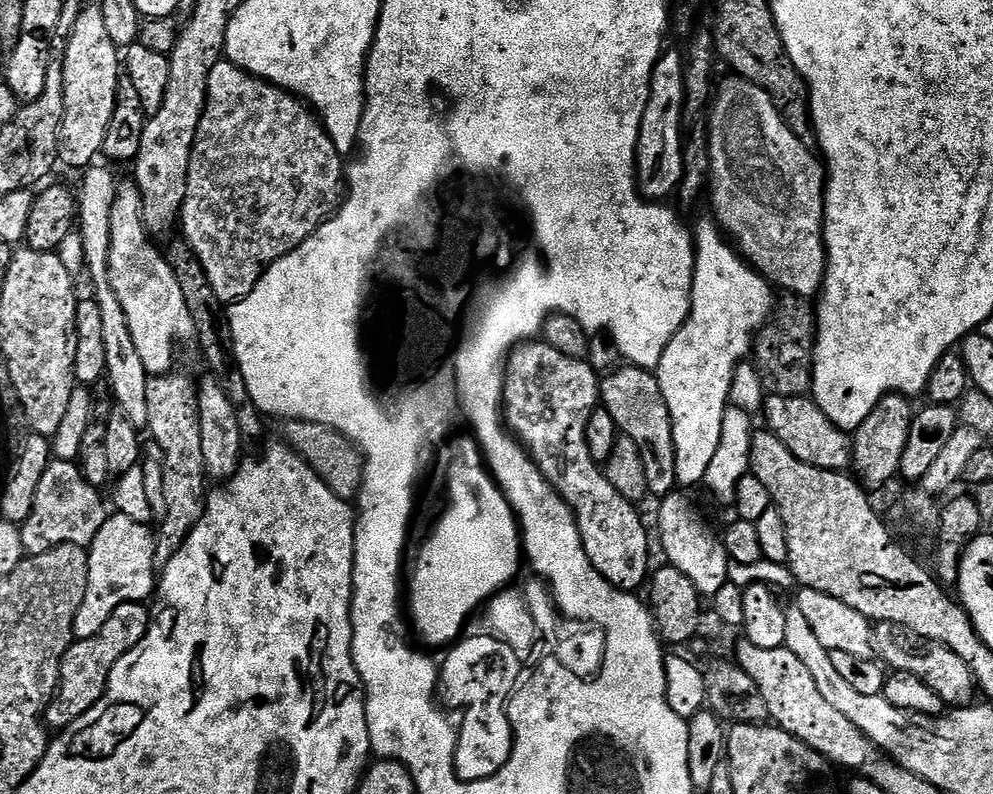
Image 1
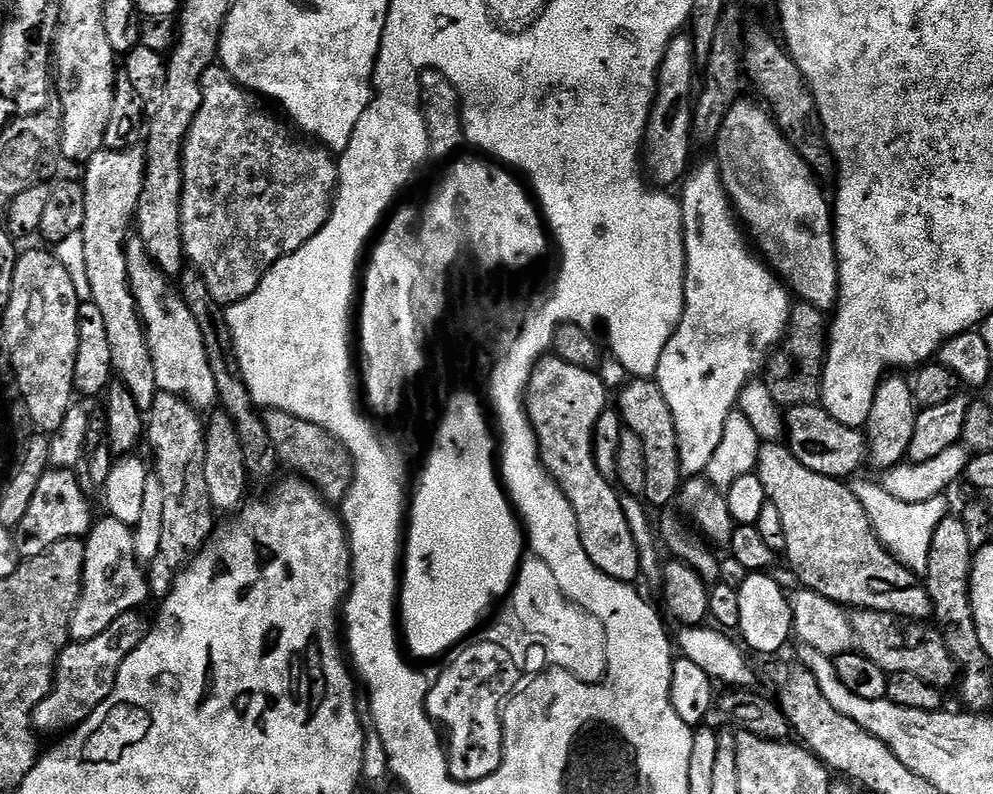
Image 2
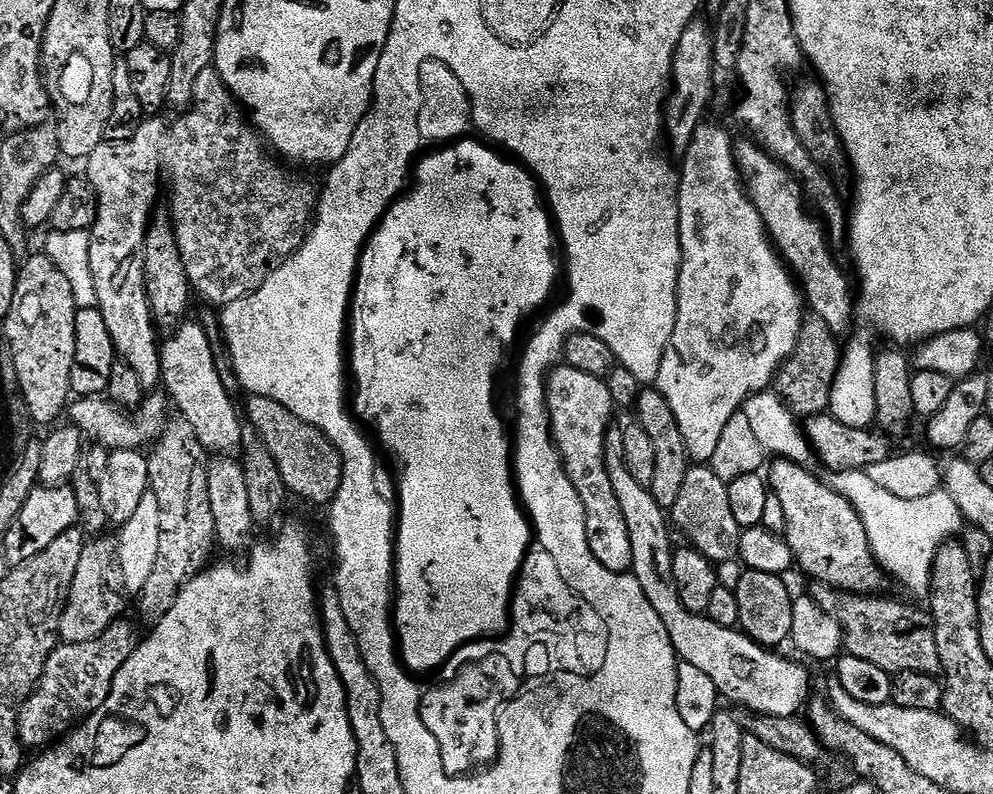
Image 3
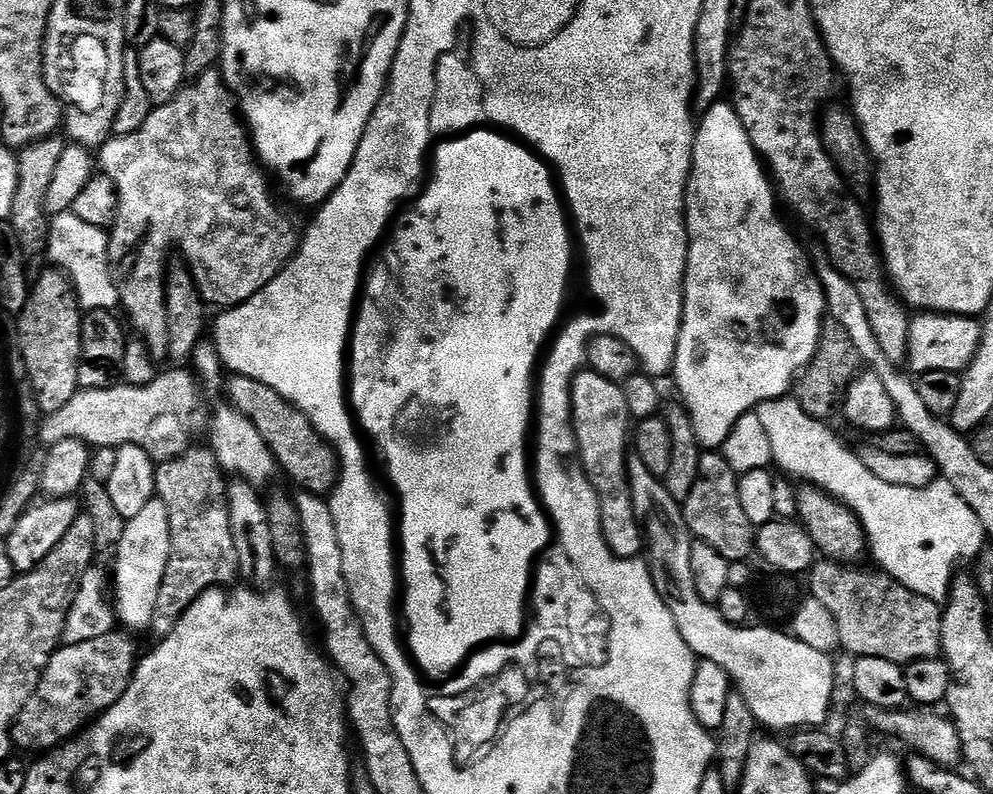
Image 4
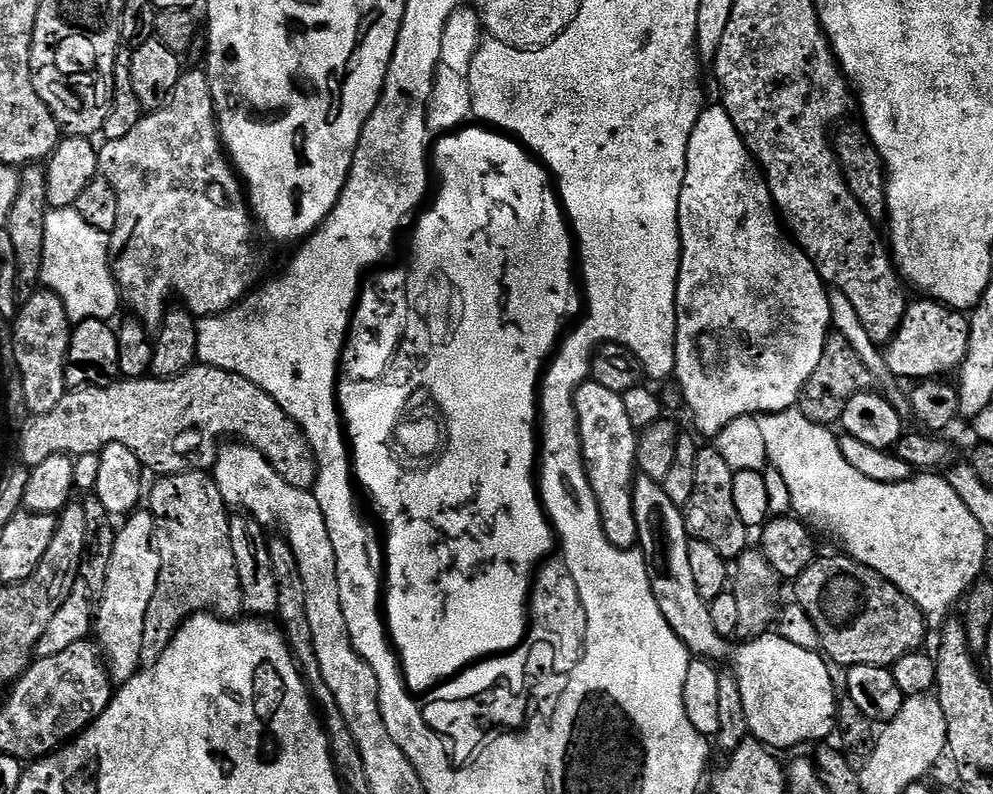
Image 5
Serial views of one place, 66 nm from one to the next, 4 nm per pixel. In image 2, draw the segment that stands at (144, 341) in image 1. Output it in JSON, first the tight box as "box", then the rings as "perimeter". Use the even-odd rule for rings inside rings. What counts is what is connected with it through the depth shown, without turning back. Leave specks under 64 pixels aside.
{"box":[125,238,218,410],"perimeter":[[[132,238],[127,241],[125,262],[128,264],[129,285],[143,320],[159,391],[183,396],[197,410],[215,409],[218,397],[206,343],[198,322],[194,320],[194,315],[187,308],[180,292],[173,285],[172,288],[168,285],[169,277],[153,262],[140,239]]]}

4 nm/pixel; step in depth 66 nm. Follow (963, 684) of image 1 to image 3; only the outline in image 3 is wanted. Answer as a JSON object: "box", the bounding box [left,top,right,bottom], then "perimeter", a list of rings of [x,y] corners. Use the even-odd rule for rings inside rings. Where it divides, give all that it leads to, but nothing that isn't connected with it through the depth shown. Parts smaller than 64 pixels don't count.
{"box":[838,594,941,674],"perimeter":[[[844,594],[839,598],[840,612],[838,619],[843,628],[843,647],[847,655],[866,658],[882,670],[893,674],[932,674],[941,667],[939,654],[936,652],[935,630],[930,623],[927,611],[919,612],[902,601],[883,600],[880,594],[857,595]]]}

